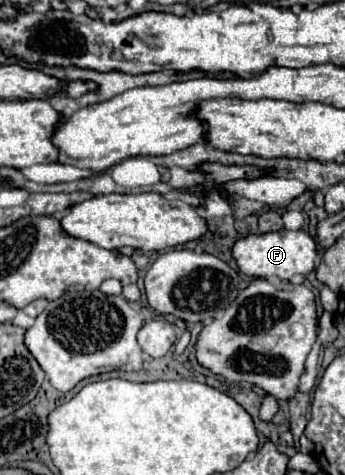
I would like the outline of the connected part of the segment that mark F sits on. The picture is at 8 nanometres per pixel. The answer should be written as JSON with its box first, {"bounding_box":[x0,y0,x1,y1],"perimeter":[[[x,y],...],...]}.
{"bounding_box":[232,231,318,281],"perimeter":[[[272,231],[266,235],[248,235],[236,241],[232,255],[244,275],[250,277],[278,277],[288,281],[292,275],[308,275],[314,271],[314,263],[318,257],[316,241],[306,231]]]}

